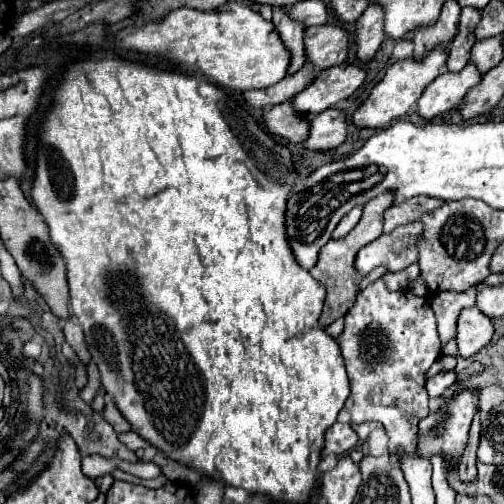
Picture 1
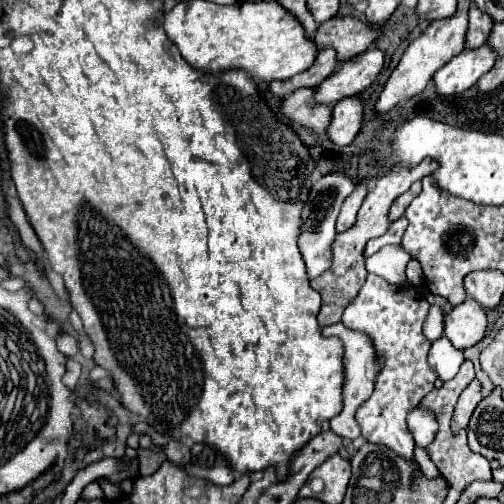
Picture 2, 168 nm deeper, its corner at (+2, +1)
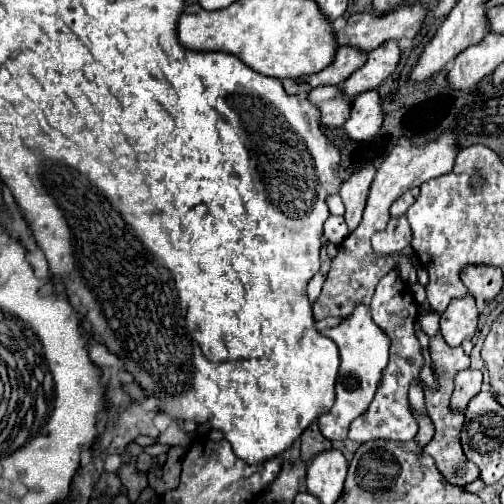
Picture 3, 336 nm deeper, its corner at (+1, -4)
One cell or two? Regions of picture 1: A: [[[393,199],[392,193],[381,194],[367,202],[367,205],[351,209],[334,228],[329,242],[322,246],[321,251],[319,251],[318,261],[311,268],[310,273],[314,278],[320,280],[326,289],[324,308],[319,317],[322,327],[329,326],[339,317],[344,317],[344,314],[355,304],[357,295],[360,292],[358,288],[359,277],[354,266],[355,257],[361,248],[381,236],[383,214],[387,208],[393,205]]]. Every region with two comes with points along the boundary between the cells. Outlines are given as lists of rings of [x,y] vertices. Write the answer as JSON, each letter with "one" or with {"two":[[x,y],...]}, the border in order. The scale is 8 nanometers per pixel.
{"A":{"two":[[363,207],[358,221],[345,235],[338,239],[331,238]]}}

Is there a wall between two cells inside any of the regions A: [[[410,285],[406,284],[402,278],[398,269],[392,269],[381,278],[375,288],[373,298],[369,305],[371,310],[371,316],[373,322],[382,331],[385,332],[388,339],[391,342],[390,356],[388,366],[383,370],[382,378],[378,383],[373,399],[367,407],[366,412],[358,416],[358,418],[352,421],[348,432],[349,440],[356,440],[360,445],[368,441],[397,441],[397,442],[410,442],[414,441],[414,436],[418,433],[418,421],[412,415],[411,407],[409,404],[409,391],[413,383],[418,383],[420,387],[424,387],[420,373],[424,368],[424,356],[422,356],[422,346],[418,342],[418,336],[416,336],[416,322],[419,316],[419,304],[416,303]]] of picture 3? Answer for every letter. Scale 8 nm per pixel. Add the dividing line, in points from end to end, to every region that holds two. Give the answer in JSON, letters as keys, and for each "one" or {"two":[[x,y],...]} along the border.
{"A":"one"}

